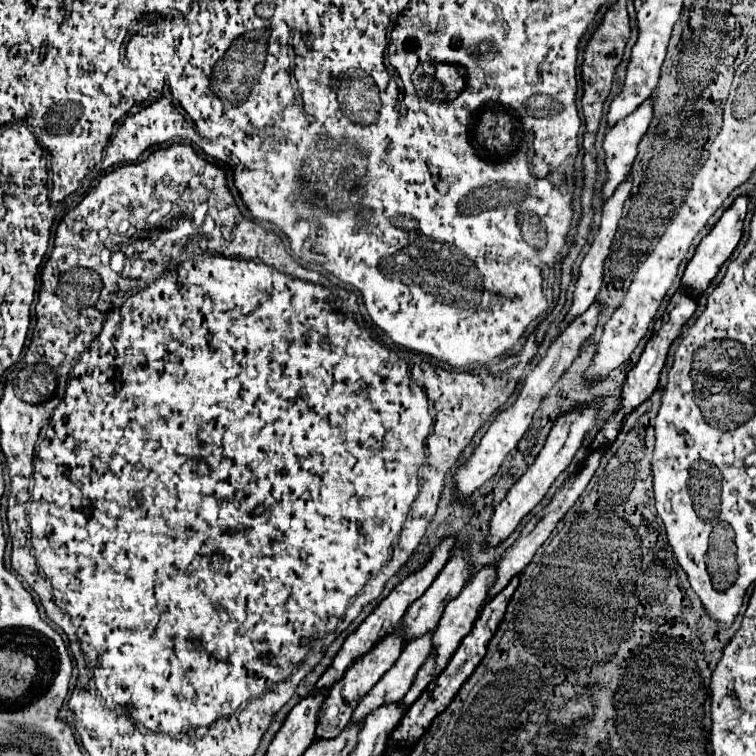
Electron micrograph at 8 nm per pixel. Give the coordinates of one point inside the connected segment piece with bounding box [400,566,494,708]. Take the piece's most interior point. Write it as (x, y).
(460, 614)

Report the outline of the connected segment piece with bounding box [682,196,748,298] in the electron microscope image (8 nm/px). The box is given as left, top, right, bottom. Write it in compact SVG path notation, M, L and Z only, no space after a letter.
M738 196L734 200L734 204L722 214L722 218L716 222L716 226L702 238L702 242L696 246L694 256L688 260L684 274L682 274L682 290L686 290L692 298L698 298L714 280L714 276L718 274L720 266L730 258L730 254L734 252L734 248L738 246L740 238L742 238L742 222L748 210L748 196Z

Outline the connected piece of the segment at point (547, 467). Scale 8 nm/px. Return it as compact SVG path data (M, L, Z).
M594 406L594 408L588 408L588 410L582 410L582 412L570 412L562 418L558 418L558 422L554 424L542 452L538 454L538 458L534 460L534 464L526 470L526 474L508 490L506 498L494 508L494 514L490 518L490 530L484 538L484 546L492 548L492 546L498 546L500 542L504 542L514 530L516 526L520 524L520 520L544 498L544 494L548 492L548 488L552 486L552 482L556 480L556 476L572 462L574 454L578 452L580 444L582 444L582 438L584 434L596 424L596 414L598 414L598 408L600 406Z

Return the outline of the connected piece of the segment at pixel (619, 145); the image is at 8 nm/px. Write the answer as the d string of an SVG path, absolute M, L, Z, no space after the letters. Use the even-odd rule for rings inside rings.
M652 98L644 102L634 114L620 120L604 138L604 164L606 180L602 184L602 200L608 200L614 190L628 178L632 162L636 158L636 148L646 134L652 120Z

